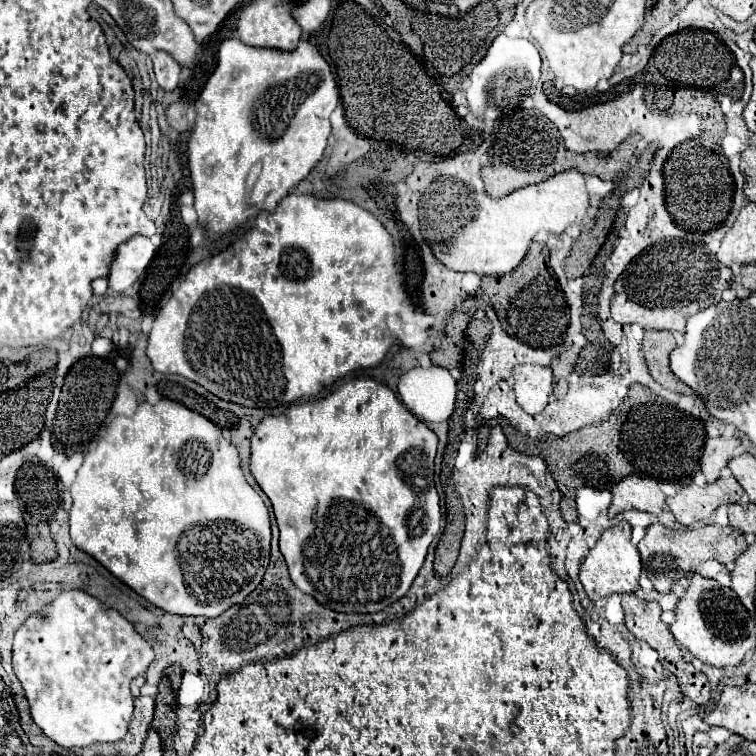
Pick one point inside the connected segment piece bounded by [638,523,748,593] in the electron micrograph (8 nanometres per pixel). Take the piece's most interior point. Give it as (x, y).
(667, 556)

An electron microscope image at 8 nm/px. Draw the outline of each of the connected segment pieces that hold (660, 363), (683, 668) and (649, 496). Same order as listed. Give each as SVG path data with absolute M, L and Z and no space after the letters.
M646 331L644 343L642 343L642 351L650 369L650 375L666 389L670 391L678 391L684 395L692 395L694 391L682 383L670 369L668 365L668 355L670 351L676 347L674 335L670 331Z
M622 595L622 607L624 607L626 617L628 617L628 619L626 619L626 627L628 627L628 631L630 631L636 639L646 641L652 649L658 651L658 655L660 655L660 659L662 659L662 665L668 667L672 673L676 673L676 677L678 677L678 685L680 685L680 691L682 691L686 697L694 697L694 699L698 699L698 705L708 705L708 701L706 701L706 703L704 703L704 701L700 703L700 697L704 695L704 689L710 691L710 683L706 681L706 677L704 677L704 673L702 673L700 679L704 679L704 685L698 683L698 685L696 685L696 691L694 691L694 671L696 671L696 669L694 669L692 663L686 663L686 659L684 659L684 655L682 655L682 651L680 651L680 647L672 633L670 633L668 625L666 625L661 619L661 608L658 607L656 603L644 603L644 601L640 601L636 595Z
M628 475L612 487L612 505L610 515L620 515L628 509L638 509L658 515L664 509L664 493L658 487L656 479Z

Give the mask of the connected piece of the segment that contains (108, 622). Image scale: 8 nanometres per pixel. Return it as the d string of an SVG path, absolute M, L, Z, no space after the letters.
M78 589L60 593L46 607L44 617L28 617L28 621L16 631L12 644L12 669L24 687L30 715L42 733L64 749L116 743L124 739L134 709L130 681L142 675L152 659L152 647L134 631L132 623L128 623L120 613L104 607L96 597Z

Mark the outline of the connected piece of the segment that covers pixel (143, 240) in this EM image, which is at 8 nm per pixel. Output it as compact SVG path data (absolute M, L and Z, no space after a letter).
M136 235L120 245L118 255L110 267L110 289L122 293L146 272L150 261L154 259L157 249L148 237Z

